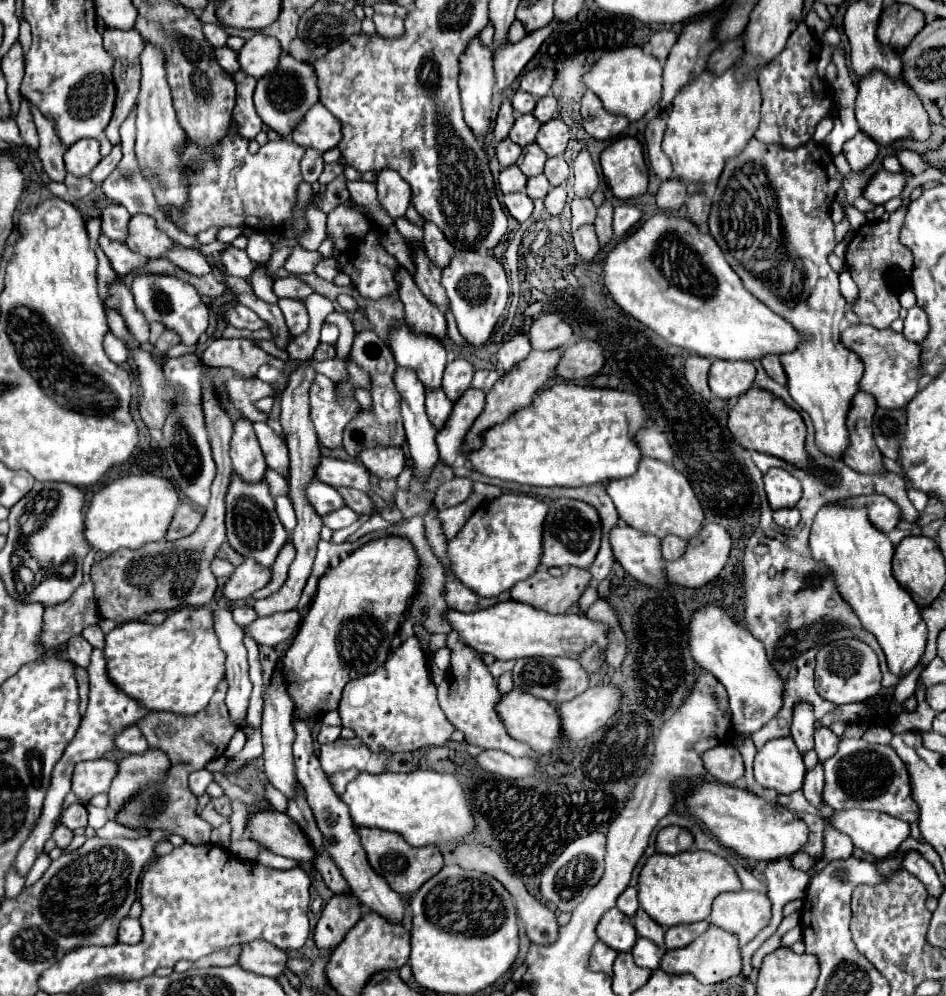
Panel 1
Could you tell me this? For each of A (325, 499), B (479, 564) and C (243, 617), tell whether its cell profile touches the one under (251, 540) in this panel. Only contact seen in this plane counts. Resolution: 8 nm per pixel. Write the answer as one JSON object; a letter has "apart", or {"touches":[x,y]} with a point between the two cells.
{"A":"apart","B":"apart","C":"apart"}

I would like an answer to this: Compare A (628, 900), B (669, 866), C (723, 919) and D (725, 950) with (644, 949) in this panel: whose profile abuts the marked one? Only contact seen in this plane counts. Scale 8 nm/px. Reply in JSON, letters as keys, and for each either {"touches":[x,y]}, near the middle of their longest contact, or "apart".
{"A":"apart","B":"apart","C":"apart","D":{"touches":[662,957]}}

